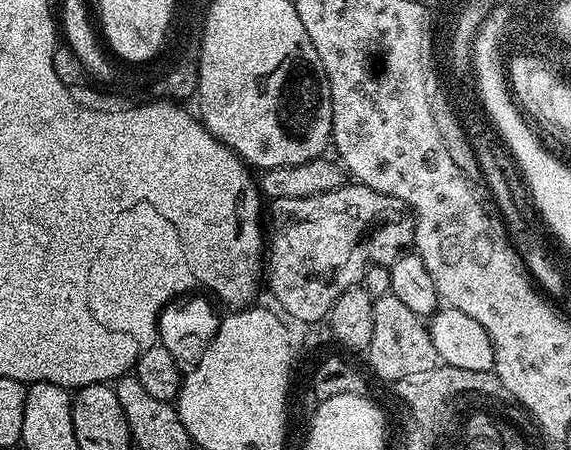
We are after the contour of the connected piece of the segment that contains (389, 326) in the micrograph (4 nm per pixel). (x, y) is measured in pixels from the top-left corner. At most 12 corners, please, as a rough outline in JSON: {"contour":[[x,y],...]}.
{"contour":[[374,298],[370,371],[422,378],[439,365],[426,319]]}

